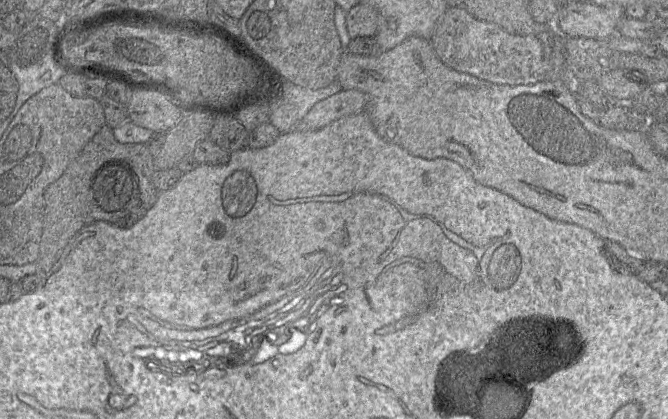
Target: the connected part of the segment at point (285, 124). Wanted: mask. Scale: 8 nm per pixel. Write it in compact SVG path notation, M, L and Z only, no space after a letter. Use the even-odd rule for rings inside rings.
M337 80L329 86L318 90L301 88L289 81L285 81L282 88L282 96L269 103L269 123L280 134L295 130L297 124L299 124L316 103L342 90Z

